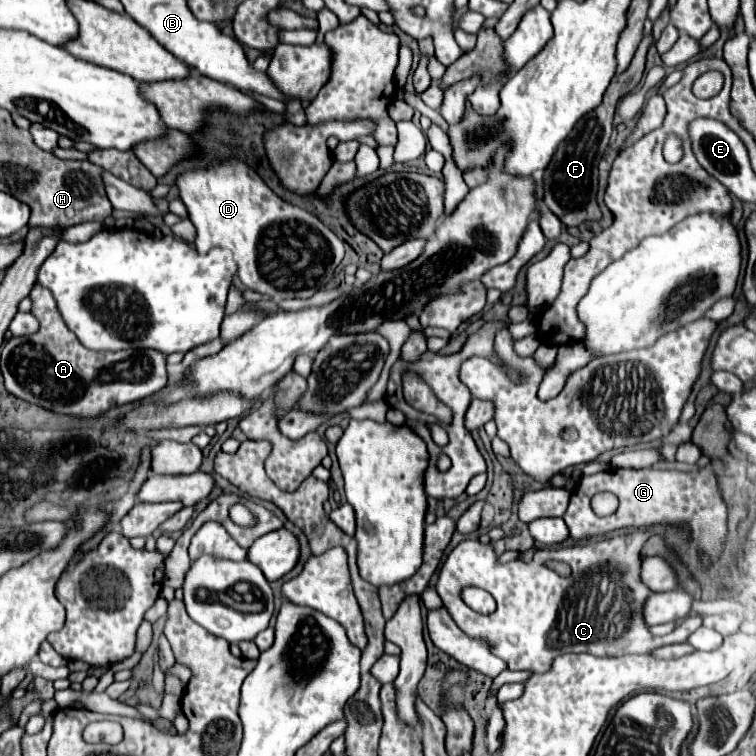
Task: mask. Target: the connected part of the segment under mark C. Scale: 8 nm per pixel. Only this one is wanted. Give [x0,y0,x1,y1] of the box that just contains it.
[436,531,698,673]

